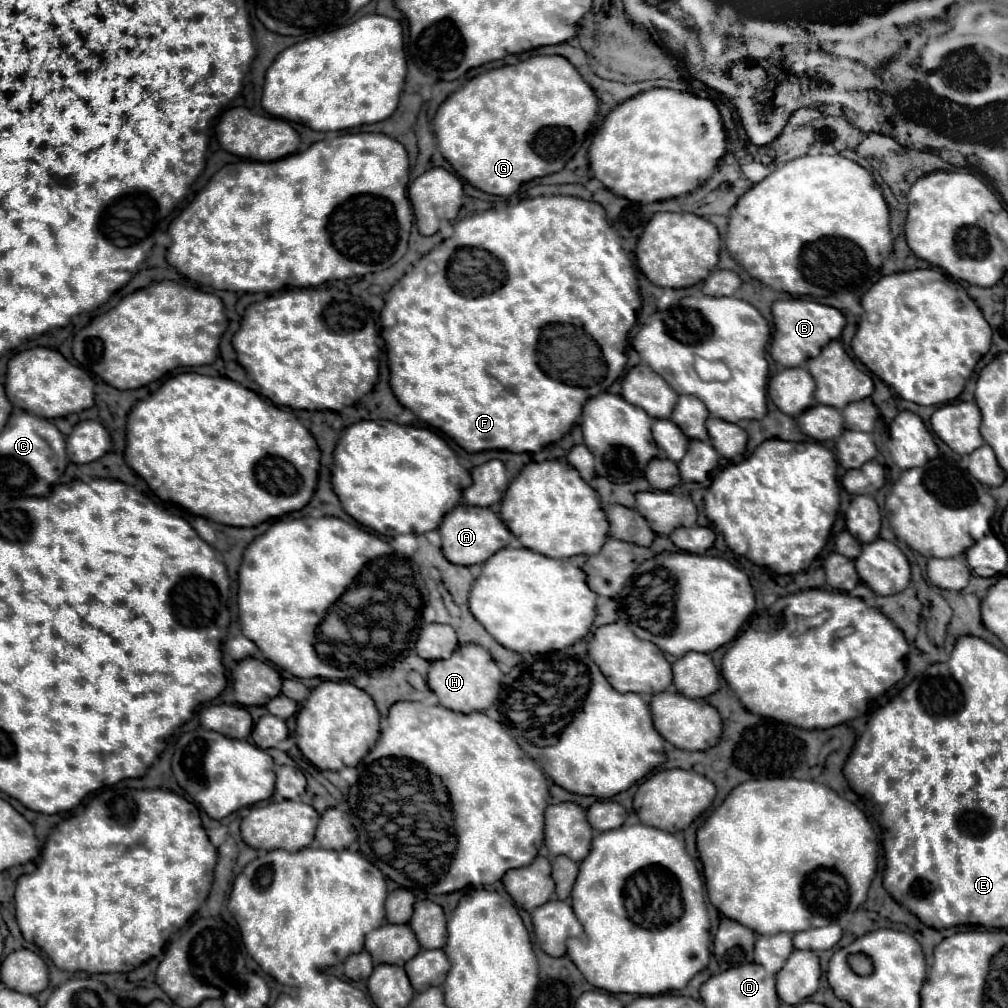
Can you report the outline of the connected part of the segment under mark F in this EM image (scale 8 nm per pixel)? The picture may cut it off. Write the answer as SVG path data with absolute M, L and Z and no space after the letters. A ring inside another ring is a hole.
M538 196L538 198L530 198L530 200L522 200L522 202L520 202L520 204L514 204L514 206L508 206L508 208L504 208L504 210L486 210L486 212L480 212L480 214L474 214L474 216L468 216L468 218L464 218L464 220L460 220L460 222L458 222L458 224L454 224L454 234L458 234L458 236L454 236L454 238L448 238L448 240L444 240L444 242L442 242L442 244L440 244L440 246L438 246L438 248L434 248L434 250L432 250L432 252L430 252L430 254L428 254L428 256L424 256L424 258L422 258L422 260L420 260L420 262L418 262L418 264L416 264L416 266L414 266L414 268L412 268L412 270L410 270L410 272L406 272L406 274L404 274L404 276L402 276L402 278L400 278L400 280L398 280L398 282L396 282L396 284L394 284L394 286L392 286L392 290L390 290L390 292L388 292L388 294L386 294L386 304L384 304L384 308L382 308L382 316L380 316L380 320L382 320L382 338L384 338L384 343L385 343L385 348L388 348L388 362L389 362L389 369L390 369L390 386L392 386L392 392L394 392L394 394L396 394L396 398L398 398L398 402L400 402L400 404L402 404L402 406L406 406L406 408L408 408L408 410L412 410L412 412L414 412L414 414L416 414L416 417L417 417L417 418L418 418L418 419L419 419L419 420L420 420L420 421L421 421L421 422L422 422L422 423L424 423L424 424L426 424L426 425L427 425L427 426L428 426L428 427L430 427L430 428L436 428L436 430L442 430L442 432L444 432L444 434L448 434L448 437L449 437L449 438L451 438L451 439L453 439L453 440L454 440L454 441L455 441L455 442L458 442L458 444L460 444L460 446L462 446L462 448L464 448L464 450L468 450L468 452L480 452L480 450L508 450L508 452L540 452L540 450L542 450L542 448L544 448L544 446L548 446L548 444L552 444L552 442L556 442L556 440L560 440L560 438L562 438L562 436L564 436L564 434L566 434L566 432L568 432L568 430L570 430L570 428L572 428L572 426L574 426L574 422L576 422L576 420L578 420L578 416L580 416L580 412L582 412L582 406L583 406L583 405L584 405L584 404L585 404L585 402L586 402L586 401L587 401L587 399L589 399L589 398L591 398L591 397L593 397L593 396L596 396L596 395L597 395L597 394L598 394L598 393L600 393L600 391L601 391L601 388L602 388L602 390L604 390L604 391L605 391L605 390L607 390L607 389L608 389L608 388L609 388L609 387L610 387L610 386L611 386L611 385L612 385L612 384L613 384L613 383L614 383L614 382L615 382L615 381L616 381L616 380L617 380L617 379L618 379L618 378L620 378L620 377L622 377L622 376L623 376L623 375L624 375L624 371L625 371L625 367L626 367L626 363L627 363L627 356L626 356L626 344L628 344L628 342L626 342L626 338L628 338L628 332L630 332L630 328L632 328L632 326L634 326L634 322L636 322L636 310L638 310L638 308L640 308L640 294L638 294L638 296L636 296L636 274L634 274L634 266L632 266L632 260L630 260L630 256L628 256L628 254L626 254L626 252L624 252L624 250L622 250L622 244L620 244L620 236L618 236L618 234L616 234L616 232L614 232L614 230L612 230L612 228L610 228L610 226L608 226L608 222L606 222L606 216L604 216L604 208L602 208L602 206L600 206L600 204L598 204L598 202L588 202L588 200L582 200L582 198L574 198L574 196ZM548 322L562 322L562 324L582 324L582 328L586 328L586 332L590 332L590 336L594 336L594 340L596 340L596 342L598 342L598 346L600 346L600 349L601 349L601 352L602 352L602 354L603 354L603 358L604 358L604 360L605 360L605 362L606 362L606 364L607 364L607 373L606 373L606 376L605 376L605 377L604 377L604 379L603 379L603 380L602 380L602 382L601 382L601 388L600 388L600 387L599 387L599 386L598 386L598 385L595 385L595 386L592 386L592 387L587 387L587 388L584 388L584 387L579 387L579 386L572 386L572 385L570 385L570 384L569 384L569 385L567 385L567 384L564 384L564 382L556 382L556 380L552 380L552 378L548 378L548 376L546 376L546 374L544 374L544 372L542 372L542 370L540 370L540 367L539 367L539 365L538 365L538 364L537 364L537 362L536 362L536 347L537 347L537 344L538 344L538 340L539 340L539 336L540 336L540 328L542 328L542 326L544 326L544 324L548 324Z

